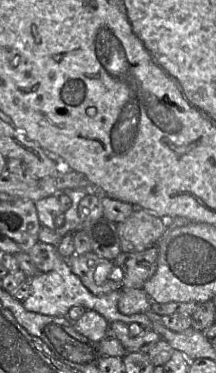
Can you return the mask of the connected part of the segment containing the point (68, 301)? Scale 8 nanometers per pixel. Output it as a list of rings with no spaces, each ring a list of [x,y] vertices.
[[[60,258],[59,265],[55,266],[53,270],[43,273],[39,272],[30,279],[31,293],[22,302],[24,308],[28,311],[48,315],[65,317],[68,311],[73,306],[84,306],[86,309],[94,310],[102,315],[109,323],[114,321],[121,321],[125,324],[138,323],[145,329],[152,329],[152,322],[145,314],[138,313],[133,315],[122,314],[118,310],[118,300],[120,297],[120,290],[115,290],[105,295],[94,295],[82,283],[80,278],[75,275],[65,258]]]

